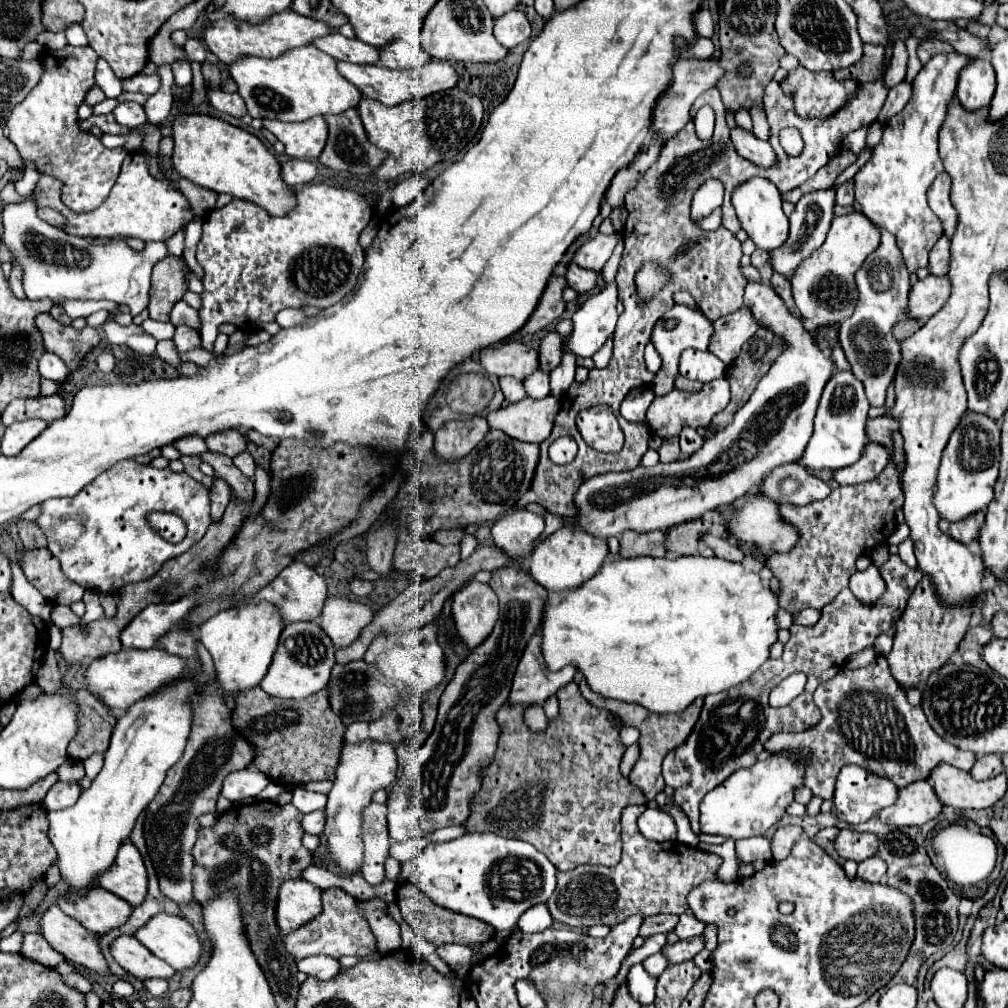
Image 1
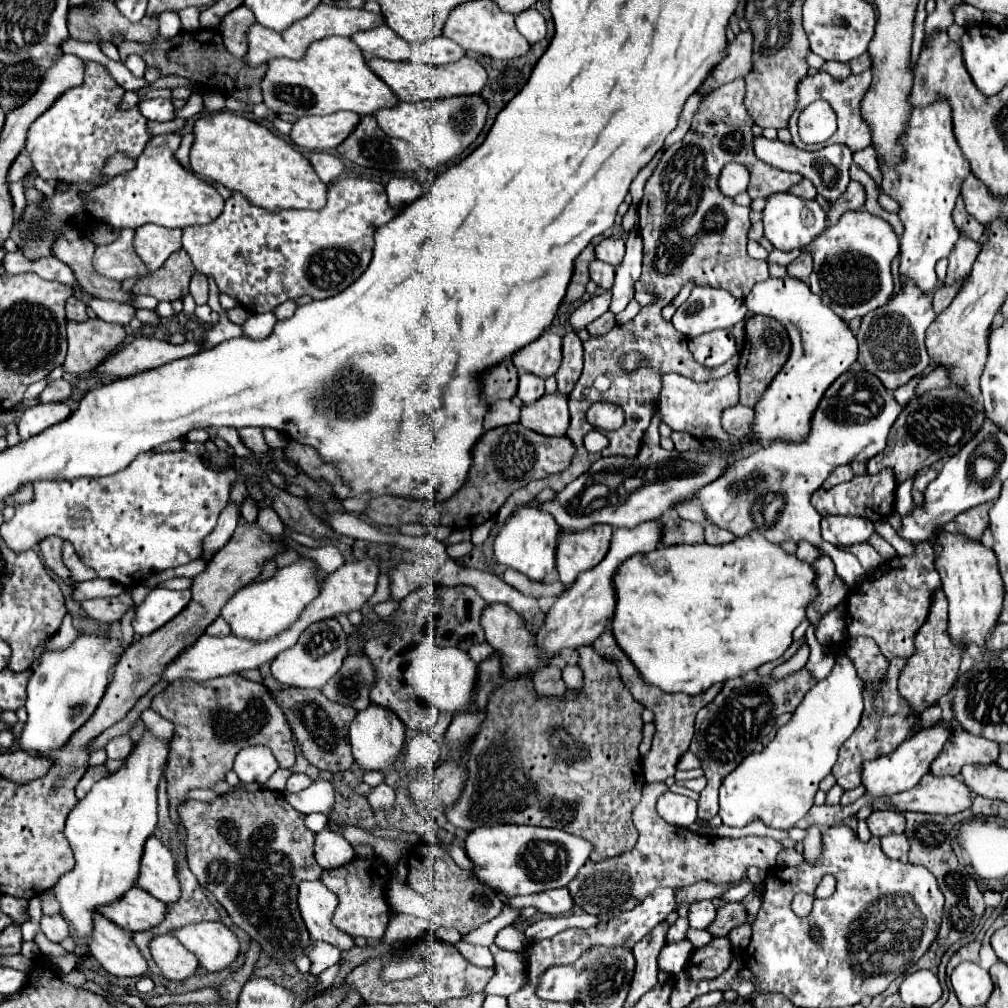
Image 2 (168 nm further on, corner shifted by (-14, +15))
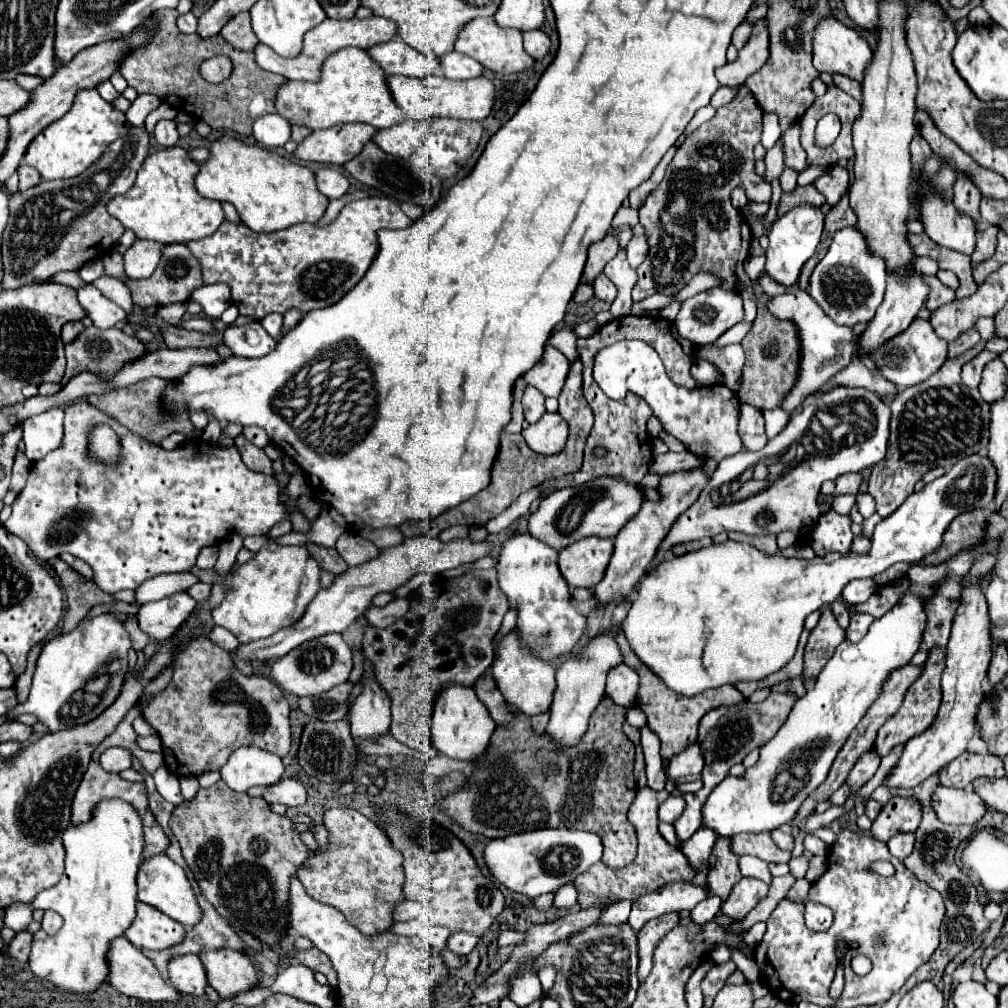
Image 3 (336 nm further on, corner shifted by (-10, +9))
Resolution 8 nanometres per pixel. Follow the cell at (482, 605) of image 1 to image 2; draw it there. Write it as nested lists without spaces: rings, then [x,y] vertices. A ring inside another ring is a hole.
[[[490,603],[490,605],[486,605],[486,609],[484,609],[482,617],[480,617],[480,625],[482,625],[484,633],[486,633],[486,641],[494,649],[498,649],[502,653],[502,661],[506,663],[504,671],[506,671],[508,677],[518,679],[522,675],[528,675],[534,667],[540,665],[536,645],[534,645],[536,637],[524,629],[524,619],[514,609],[510,609],[506,603]]]

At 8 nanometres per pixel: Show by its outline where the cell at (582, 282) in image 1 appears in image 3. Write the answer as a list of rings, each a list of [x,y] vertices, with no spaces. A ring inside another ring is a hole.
[[[600,273],[600,275],[594,279],[594,291],[596,291],[596,297],[598,297],[598,299],[608,301],[608,303],[612,303],[614,297],[616,297],[616,287],[614,287],[614,283],[612,283],[604,273]]]

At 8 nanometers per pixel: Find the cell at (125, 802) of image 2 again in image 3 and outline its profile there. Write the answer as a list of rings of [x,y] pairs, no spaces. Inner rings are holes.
[[[120,799],[104,801],[96,807],[92,819],[82,825],[70,825],[64,831],[66,849],[66,871],[58,885],[38,893],[32,901],[34,909],[52,909],[64,917],[60,931],[46,941],[38,941],[30,953],[30,971],[50,981],[54,987],[66,993],[94,993],[108,979],[108,951],[116,937],[122,937],[136,917],[136,873],[142,863],[144,831],[138,811]]]

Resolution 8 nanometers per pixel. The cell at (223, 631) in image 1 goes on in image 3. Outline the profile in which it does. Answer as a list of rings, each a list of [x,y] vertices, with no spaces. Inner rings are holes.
[[[272,541],[252,561],[238,565],[222,585],[226,597],[212,611],[214,623],[232,631],[240,643],[252,643],[294,625],[304,615],[308,603],[320,591],[320,567],[306,547],[284,547]]]

